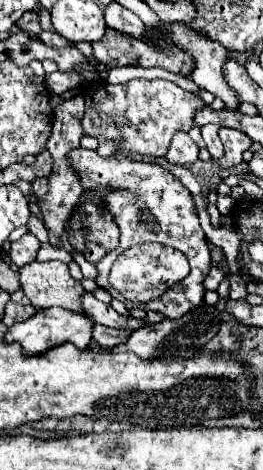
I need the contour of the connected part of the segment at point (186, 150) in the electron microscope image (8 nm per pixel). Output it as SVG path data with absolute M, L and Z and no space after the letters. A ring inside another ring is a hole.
M180 131L180 133L176 133L172 137L172 143L170 143L166 159L170 163L176 163L176 165L186 165L186 163L194 163L198 159L198 151L200 149L190 139L190 135L184 133L184 131Z

